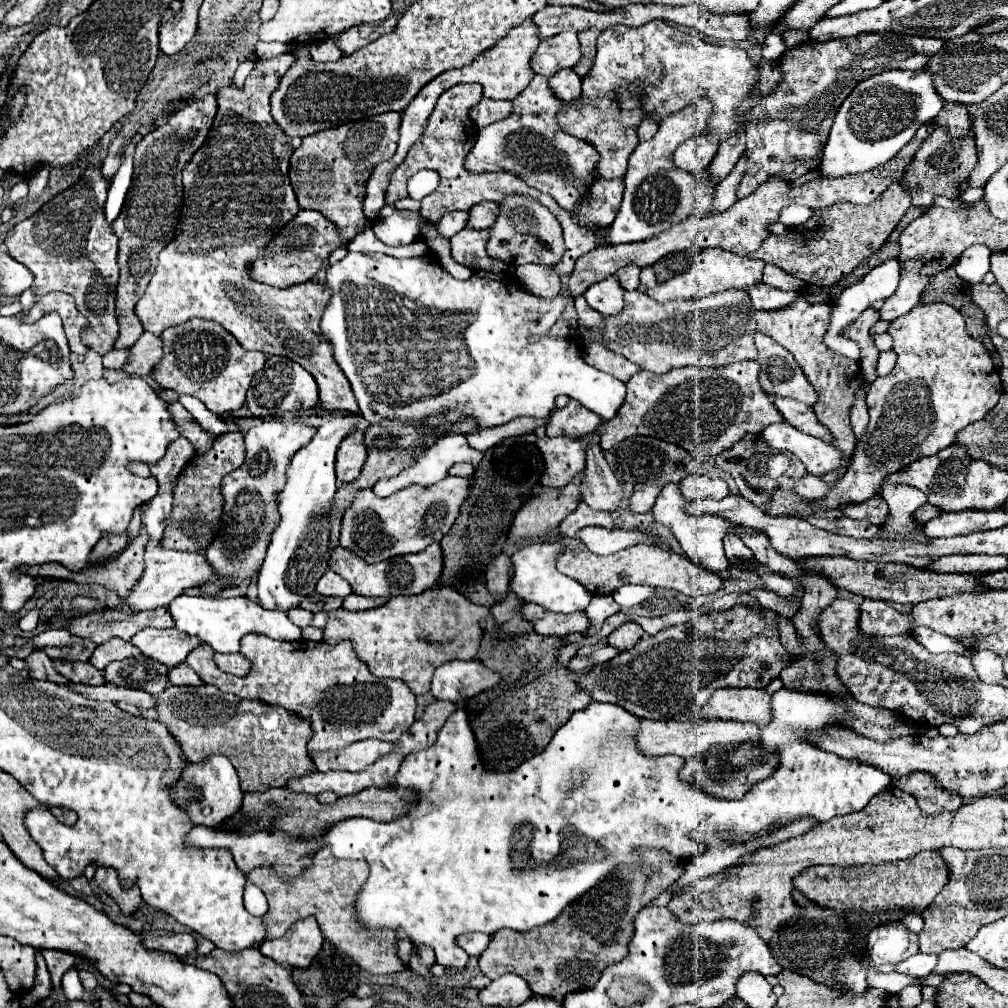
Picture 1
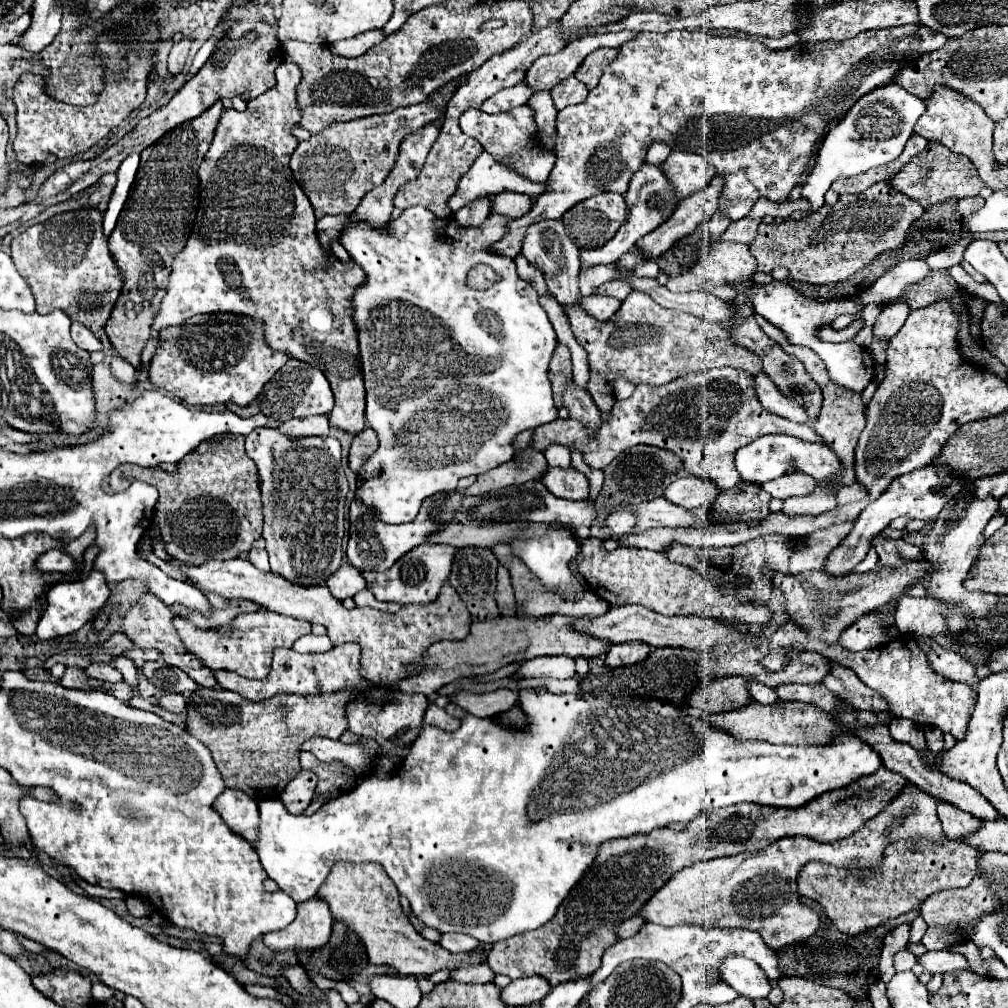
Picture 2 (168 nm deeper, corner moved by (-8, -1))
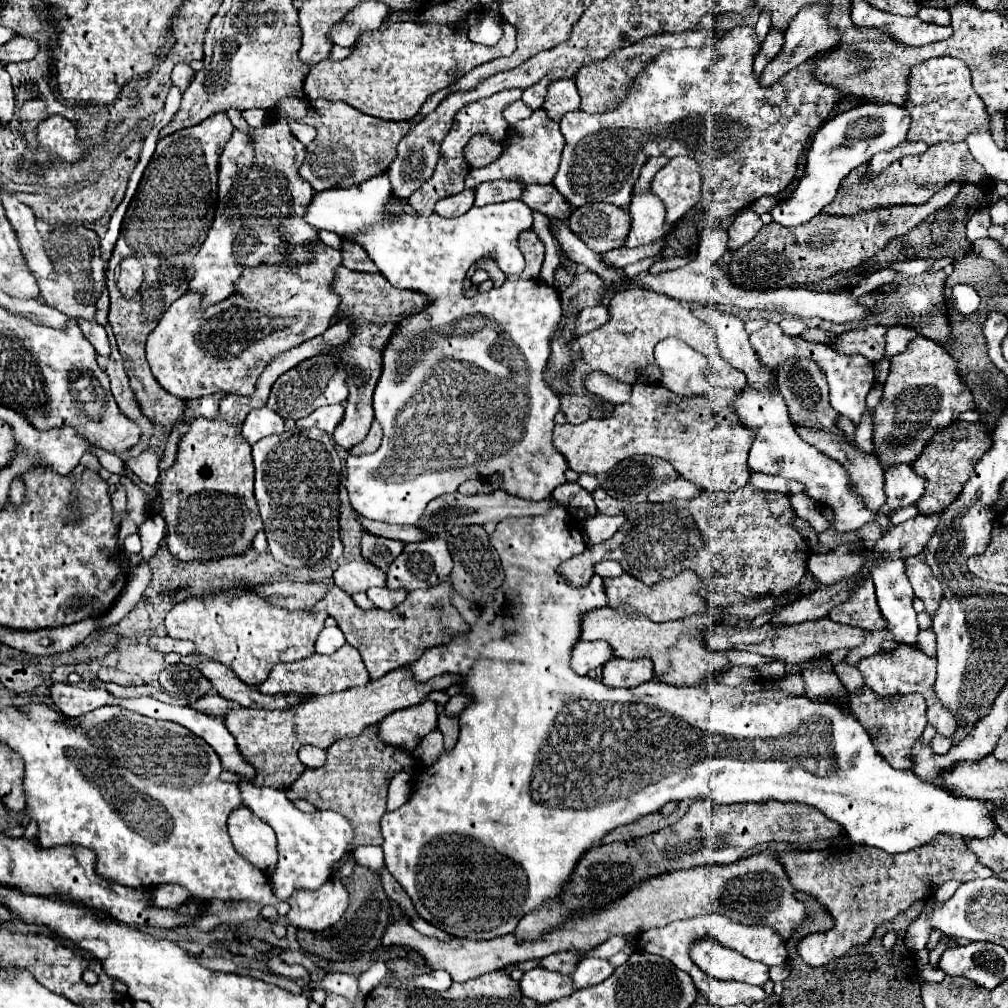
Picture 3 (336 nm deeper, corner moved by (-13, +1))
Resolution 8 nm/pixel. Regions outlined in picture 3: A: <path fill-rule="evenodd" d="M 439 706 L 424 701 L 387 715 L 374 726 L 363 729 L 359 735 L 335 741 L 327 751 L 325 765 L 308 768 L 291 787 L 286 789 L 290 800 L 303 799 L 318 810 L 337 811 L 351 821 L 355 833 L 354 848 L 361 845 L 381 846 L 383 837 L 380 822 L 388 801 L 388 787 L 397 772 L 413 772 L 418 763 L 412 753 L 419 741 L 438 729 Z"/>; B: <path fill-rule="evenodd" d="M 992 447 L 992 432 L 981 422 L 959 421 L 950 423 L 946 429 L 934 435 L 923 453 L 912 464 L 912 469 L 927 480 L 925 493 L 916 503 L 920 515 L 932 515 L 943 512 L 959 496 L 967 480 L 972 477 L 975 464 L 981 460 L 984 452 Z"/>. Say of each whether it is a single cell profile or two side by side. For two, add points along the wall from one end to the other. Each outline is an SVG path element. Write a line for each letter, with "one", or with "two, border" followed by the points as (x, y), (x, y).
A: two, border (374, 726), (376, 734), (385, 743), (397, 746), (411, 755)
B: one

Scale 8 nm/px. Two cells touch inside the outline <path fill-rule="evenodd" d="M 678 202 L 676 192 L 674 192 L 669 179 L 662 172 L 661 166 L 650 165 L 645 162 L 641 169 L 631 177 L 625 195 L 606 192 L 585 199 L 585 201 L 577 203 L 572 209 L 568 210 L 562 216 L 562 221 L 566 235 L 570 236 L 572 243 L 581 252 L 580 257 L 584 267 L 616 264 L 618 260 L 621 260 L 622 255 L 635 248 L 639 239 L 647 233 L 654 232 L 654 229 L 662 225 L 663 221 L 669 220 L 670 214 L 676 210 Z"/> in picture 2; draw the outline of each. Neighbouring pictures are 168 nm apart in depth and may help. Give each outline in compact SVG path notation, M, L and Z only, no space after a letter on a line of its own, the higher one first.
M646 162L631 177L628 189L623 196L626 203L626 216L622 226L614 234L614 237L606 242L606 245L597 247L597 249L581 251L580 257L584 267L600 264L616 264L618 260L621 260L622 255L635 248L635 244L639 239L647 233L654 232L654 229L662 225L663 221L669 220L670 214L676 210L679 202L673 186L671 186L669 179L662 172L661 166L650 165Z
M606 192L577 203L562 216L562 221L566 235L570 236L572 243L581 252L606 245L606 242L610 241L622 226L625 216L626 203L624 196Z

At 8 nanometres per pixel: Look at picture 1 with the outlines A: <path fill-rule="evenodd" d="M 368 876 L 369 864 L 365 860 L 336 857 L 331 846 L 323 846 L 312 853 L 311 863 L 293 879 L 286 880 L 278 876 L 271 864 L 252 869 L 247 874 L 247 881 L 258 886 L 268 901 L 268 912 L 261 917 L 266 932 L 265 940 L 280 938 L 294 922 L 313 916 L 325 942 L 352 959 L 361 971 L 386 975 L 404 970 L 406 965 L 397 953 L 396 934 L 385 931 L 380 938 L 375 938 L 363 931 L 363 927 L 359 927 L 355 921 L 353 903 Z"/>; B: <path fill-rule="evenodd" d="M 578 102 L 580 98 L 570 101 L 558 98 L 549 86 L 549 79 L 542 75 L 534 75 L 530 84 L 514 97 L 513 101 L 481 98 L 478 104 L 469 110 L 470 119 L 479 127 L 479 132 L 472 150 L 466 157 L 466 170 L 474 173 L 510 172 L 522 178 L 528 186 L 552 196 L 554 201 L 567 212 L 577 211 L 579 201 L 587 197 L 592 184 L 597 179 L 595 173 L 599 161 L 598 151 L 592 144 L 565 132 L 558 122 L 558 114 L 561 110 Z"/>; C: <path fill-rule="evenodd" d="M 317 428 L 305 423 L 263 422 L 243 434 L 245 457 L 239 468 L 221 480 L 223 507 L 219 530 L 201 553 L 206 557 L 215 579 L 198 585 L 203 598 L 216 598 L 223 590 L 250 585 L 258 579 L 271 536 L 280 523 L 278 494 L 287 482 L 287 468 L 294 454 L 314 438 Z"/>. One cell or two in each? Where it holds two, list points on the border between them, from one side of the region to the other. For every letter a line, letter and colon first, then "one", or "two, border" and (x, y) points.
A: one
B: two, border (512, 101), (512, 107), (507, 115), (479, 129)
C: one

